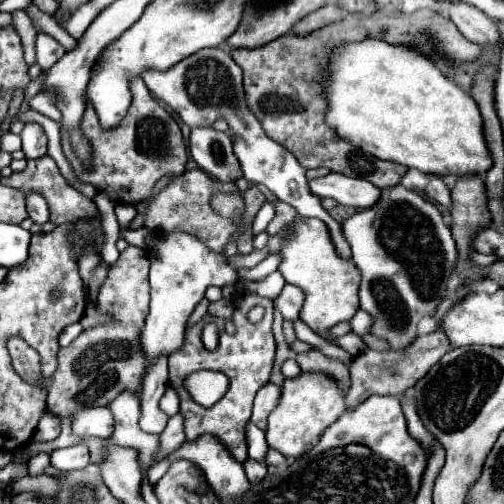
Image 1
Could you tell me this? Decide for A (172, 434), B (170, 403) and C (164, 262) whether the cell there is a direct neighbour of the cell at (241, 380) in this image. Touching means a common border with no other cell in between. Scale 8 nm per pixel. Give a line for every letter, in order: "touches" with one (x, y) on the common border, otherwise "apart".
A: touches (183, 426)
B: touches (177, 395)
C: touches (181, 344)

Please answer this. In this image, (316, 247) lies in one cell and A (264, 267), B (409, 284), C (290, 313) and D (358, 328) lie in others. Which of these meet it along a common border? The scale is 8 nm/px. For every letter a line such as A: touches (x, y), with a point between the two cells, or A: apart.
A: touches (280, 260)
B: touches (360, 281)
C: touches (302, 292)
D: touches (354, 315)

